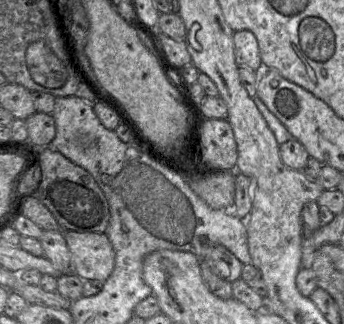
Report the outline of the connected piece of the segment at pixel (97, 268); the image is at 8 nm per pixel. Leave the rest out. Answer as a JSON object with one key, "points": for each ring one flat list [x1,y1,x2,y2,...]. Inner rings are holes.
{"points":[[62,231,72,257,72,272,83,280,106,281,114,270,115,252,105,233]]}

